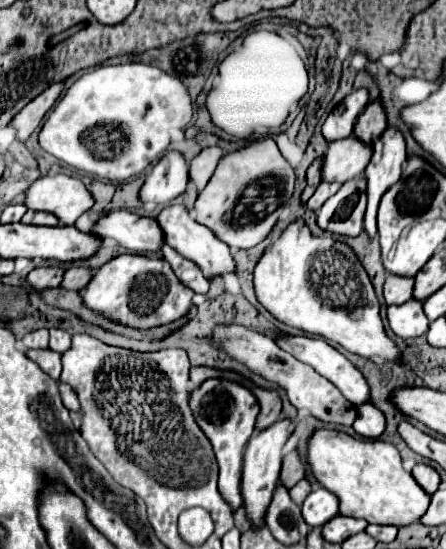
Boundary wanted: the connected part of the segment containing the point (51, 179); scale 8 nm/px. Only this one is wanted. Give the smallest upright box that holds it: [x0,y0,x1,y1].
[25,175,93,225]

